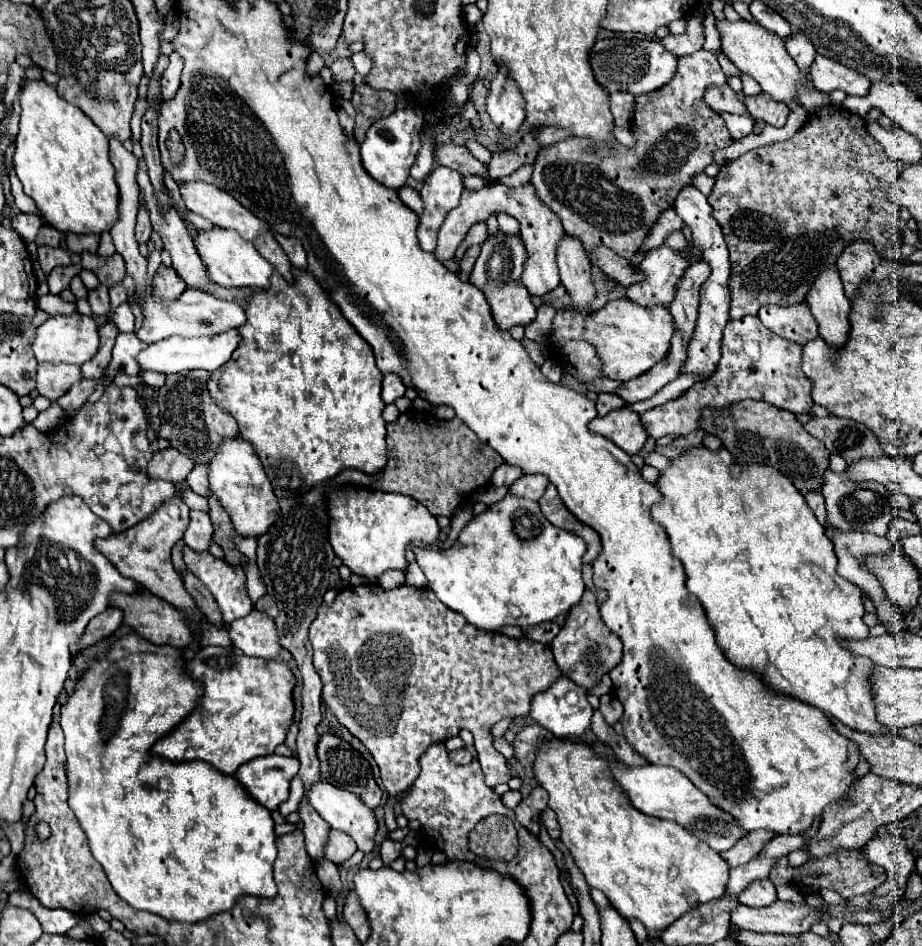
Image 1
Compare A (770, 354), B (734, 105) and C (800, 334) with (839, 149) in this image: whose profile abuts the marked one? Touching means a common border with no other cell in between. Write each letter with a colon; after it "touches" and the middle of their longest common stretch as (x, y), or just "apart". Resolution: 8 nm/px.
A: touches (744, 316)
B: apart
C: touches (779, 305)

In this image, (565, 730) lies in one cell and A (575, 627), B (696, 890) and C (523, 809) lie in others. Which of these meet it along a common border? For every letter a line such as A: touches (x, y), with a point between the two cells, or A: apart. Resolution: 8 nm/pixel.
A: touches (574, 681)
B: touches (561, 737)
C: apart

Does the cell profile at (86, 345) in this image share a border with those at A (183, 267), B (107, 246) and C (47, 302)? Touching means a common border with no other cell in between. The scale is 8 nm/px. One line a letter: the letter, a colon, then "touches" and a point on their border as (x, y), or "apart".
A: apart
B: apart
C: touches (64, 314)

